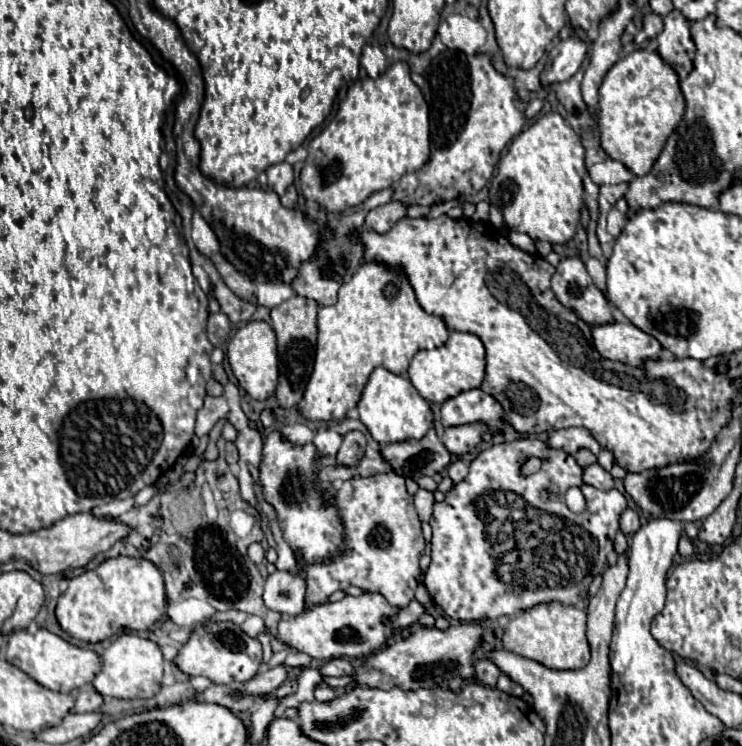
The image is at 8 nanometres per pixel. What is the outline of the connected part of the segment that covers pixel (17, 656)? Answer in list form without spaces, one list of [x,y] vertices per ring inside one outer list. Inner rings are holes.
[[[25,629],[11,631],[5,659],[9,663],[13,663],[15,667],[19,667],[21,671],[25,671],[39,685],[43,685],[51,691],[59,691],[59,693],[71,693],[75,687],[91,683],[93,677],[101,669],[97,653],[93,653],[89,648],[71,645],[47,629],[39,629],[35,635],[31,635]]]

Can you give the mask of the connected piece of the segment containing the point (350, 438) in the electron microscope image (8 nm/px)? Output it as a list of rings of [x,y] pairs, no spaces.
[[[349,431],[343,437],[343,445],[341,445],[339,453],[337,453],[337,463],[353,467],[353,465],[359,463],[363,453],[365,453],[365,437],[363,437],[363,433]]]

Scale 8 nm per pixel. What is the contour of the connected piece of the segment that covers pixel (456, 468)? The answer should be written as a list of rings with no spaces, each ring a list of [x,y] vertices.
[[[461,459],[449,465],[449,477],[453,479],[453,483],[459,483],[465,475],[467,475],[467,463],[463,463]]]

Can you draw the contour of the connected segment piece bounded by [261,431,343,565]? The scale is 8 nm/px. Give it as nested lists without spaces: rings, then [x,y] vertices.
[[[269,433],[263,447],[261,461],[261,485],[265,499],[275,507],[285,539],[293,549],[301,549],[305,563],[317,563],[329,555],[335,555],[343,541],[343,525],[335,507],[321,507],[321,491],[313,491],[317,477],[317,451],[313,443],[293,449],[279,433]]]

